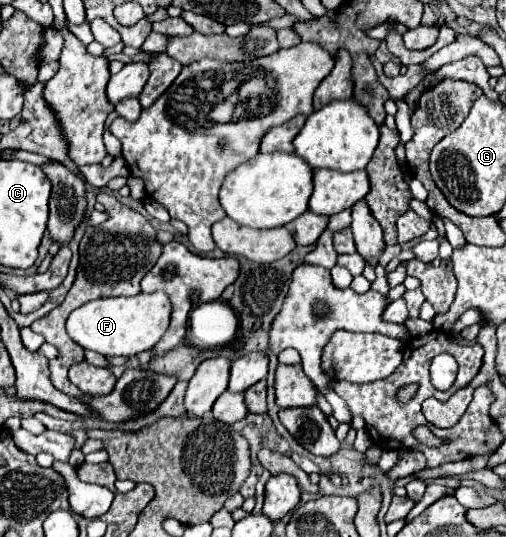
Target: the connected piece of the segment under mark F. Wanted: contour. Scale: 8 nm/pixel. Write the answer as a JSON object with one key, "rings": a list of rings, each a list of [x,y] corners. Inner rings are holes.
{"rings":[[[154,292],[154,294],[136,294],[132,298],[98,298],[90,300],[84,306],[76,308],[68,320],[66,320],[66,330],[68,336],[80,344],[84,350],[94,350],[104,356],[134,356],[138,352],[150,350],[166,332],[170,322],[170,300],[164,292]]]}

